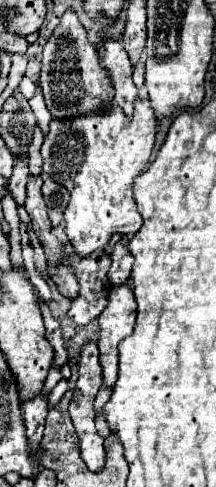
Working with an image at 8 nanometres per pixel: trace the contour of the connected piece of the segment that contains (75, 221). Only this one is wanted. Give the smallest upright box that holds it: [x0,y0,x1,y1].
[42,98,158,256]

